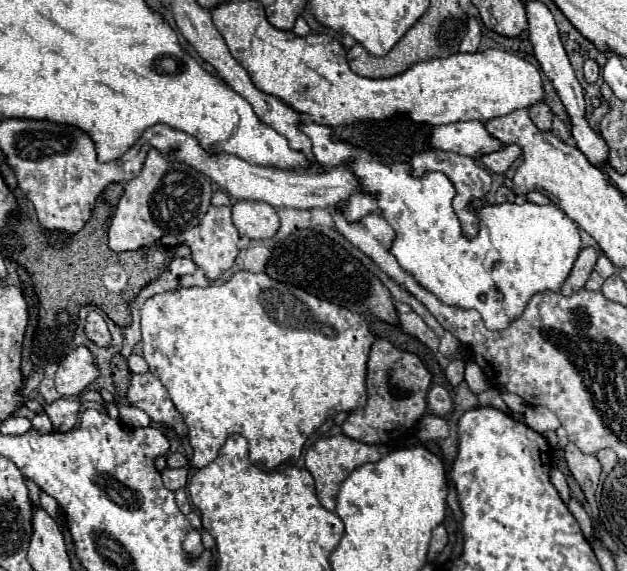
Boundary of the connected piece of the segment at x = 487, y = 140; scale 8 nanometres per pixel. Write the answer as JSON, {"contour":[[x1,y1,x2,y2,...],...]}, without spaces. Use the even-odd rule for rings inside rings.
{"contour":[[476,120,434,126,428,142,436,150,456,152,472,158,478,158,480,154,488,154,502,148,502,144,486,132,484,124]]}

